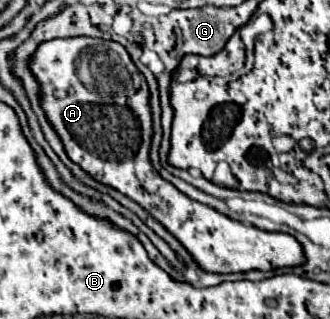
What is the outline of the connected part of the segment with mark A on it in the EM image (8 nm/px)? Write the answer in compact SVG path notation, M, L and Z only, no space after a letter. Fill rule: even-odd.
M69 37L51 39L41 43L31 55L29 69L39 81L41 107L47 121L63 141L65 153L95 181L117 189L135 203L139 203L155 221L159 221L179 243L191 253L193 261L209 273L247 273L253 269L273 271L275 267L295 267L305 261L303 247L295 237L287 233L269 233L253 225L233 221L215 209L197 203L177 191L171 183L161 179L149 161L151 145L151 111L149 111L149 89L145 77L137 71L131 57L121 55L121 63L127 67L131 81L123 91L123 101L107 103L99 93L83 87L75 73L75 59L81 49L91 45L107 45L105 39L93 37ZM101 137L105 145L101 147Z

